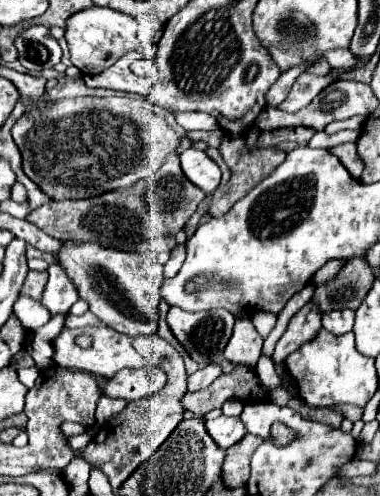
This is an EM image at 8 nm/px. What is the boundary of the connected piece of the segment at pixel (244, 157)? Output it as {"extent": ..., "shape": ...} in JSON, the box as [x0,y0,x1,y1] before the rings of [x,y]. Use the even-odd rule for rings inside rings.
{"extent":[207,135,285,217],"shape":[[[225,135],[217,149],[219,149],[221,155],[225,155],[223,159],[231,169],[231,179],[211,193],[211,201],[209,201],[209,207],[207,207],[209,217],[225,215],[241,197],[245,197],[251,191],[251,187],[255,187],[263,177],[267,177],[285,159],[285,151],[281,151],[281,149],[269,147],[269,149],[253,149],[253,151],[249,151],[245,147],[243,137],[231,137],[231,135]]]}

